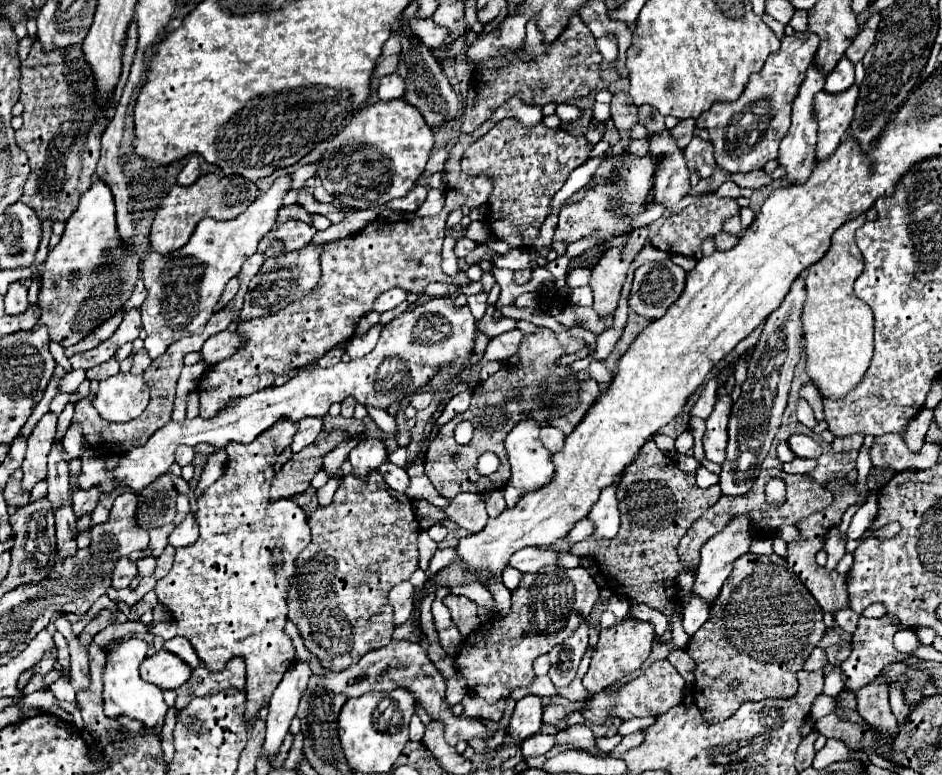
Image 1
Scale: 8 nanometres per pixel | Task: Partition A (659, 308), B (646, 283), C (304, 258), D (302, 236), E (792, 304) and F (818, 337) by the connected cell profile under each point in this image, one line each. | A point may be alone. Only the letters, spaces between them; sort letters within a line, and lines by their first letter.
A B
C
D
E
F

